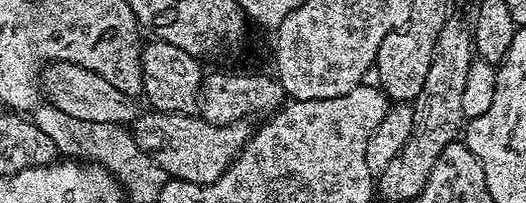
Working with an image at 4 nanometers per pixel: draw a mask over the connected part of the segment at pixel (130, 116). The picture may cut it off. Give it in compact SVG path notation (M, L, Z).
M54 61L46 64L42 68L39 84L44 100L73 118L129 127L139 116L138 102L134 97L123 95L123 91L119 91L119 87L111 87L103 75L95 75L95 71L87 71L87 67L79 67L75 63Z

